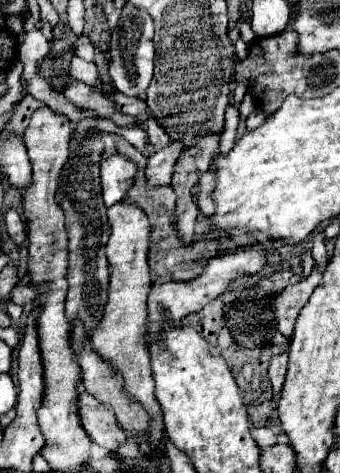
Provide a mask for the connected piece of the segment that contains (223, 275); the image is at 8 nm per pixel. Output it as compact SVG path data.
M244 248L244 250L236 250L224 256L214 256L204 264L204 272L188 282L166 282L166 284L158 284L152 286L150 294L148 294L148 322L146 322L146 342L154 342L162 338L162 328L164 328L164 314L168 312L170 322L172 324L180 324L180 320L192 312L202 310L210 300L214 300L216 296L220 296L228 284L240 276L248 276L248 274L256 274L258 270L262 270L266 266L266 256L264 250L258 248Z

